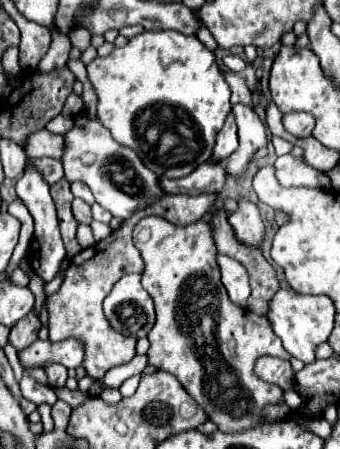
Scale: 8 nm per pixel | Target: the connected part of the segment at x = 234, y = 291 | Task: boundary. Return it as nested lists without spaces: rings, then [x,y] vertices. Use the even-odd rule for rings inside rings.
[[[217,254],[217,266],[221,270],[221,280],[229,292],[231,302],[241,308],[247,308],[247,298],[251,294],[251,288],[245,266],[239,260],[225,254]]]

